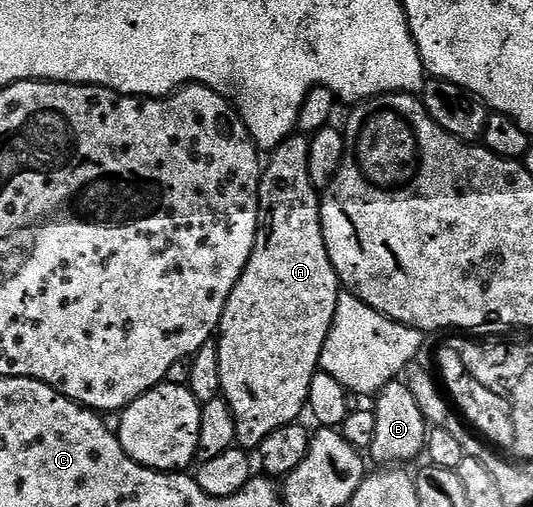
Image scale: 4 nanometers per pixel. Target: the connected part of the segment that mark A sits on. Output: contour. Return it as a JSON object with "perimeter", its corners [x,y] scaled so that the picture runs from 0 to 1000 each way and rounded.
{"perimeter":[[[572,264],[540,268],[527,286],[510,294],[512,308],[495,325],[490,341],[490,373],[486,391],[486,422],[482,424],[482,467],[478,485],[471,493],[471,509],[448,548],[448,556],[433,572],[426,588],[426,604],[415,621],[411,661],[405,665],[407,698],[411,702],[411,753],[415,755],[415,781],[428,793],[430,809],[437,819],[443,874],[462,888],[478,888],[516,848],[552,834],[563,813],[574,811],[580,793],[580,763],[583,746],[598,732],[602,716],[602,692],[610,680],[614,659],[621,651],[621,635],[629,627],[629,604],[632,602],[632,578],[642,574],[644,562],[632,536],[621,525],[621,509],[614,501],[614,485],[602,452],[602,387],[597,373],[587,369],[580,349],[580,280],[582,270]]]}

